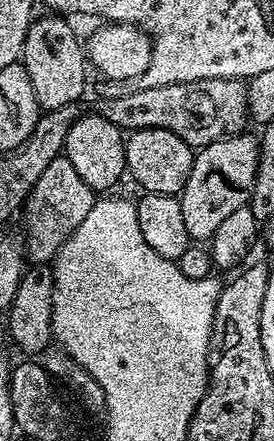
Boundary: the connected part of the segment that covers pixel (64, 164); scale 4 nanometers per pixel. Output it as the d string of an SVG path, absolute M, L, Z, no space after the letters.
M62 153L57 155L54 161L50 161L50 165L46 165L42 169L42 177L38 177L34 189L30 189L28 199L22 208L22 216L24 215L22 242L27 258L36 265L51 264L55 260L56 254L62 249L62 245L66 245L66 241L74 233L74 229L78 229L78 225L82 225L82 221L86 221L97 198L97 192L92 191L90 185L86 185L86 181L82 181L82 177L78 177L78 172L74 170L74 165L70 165L67 157Z

